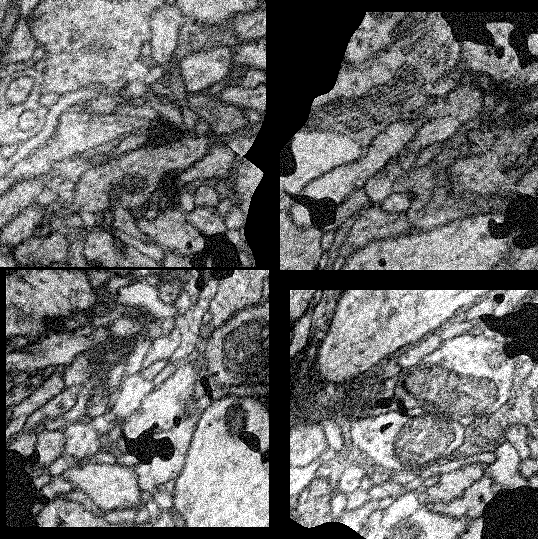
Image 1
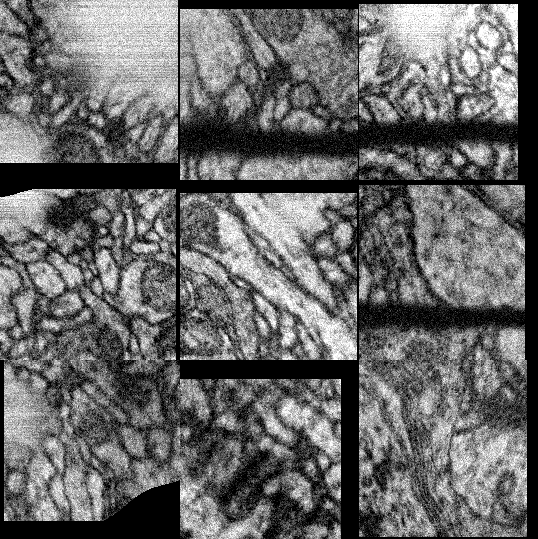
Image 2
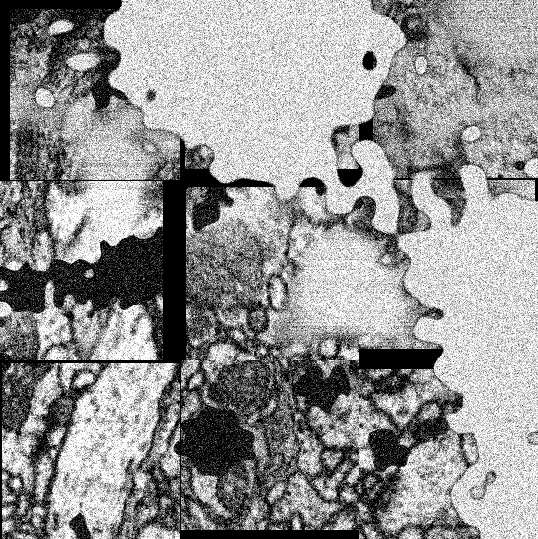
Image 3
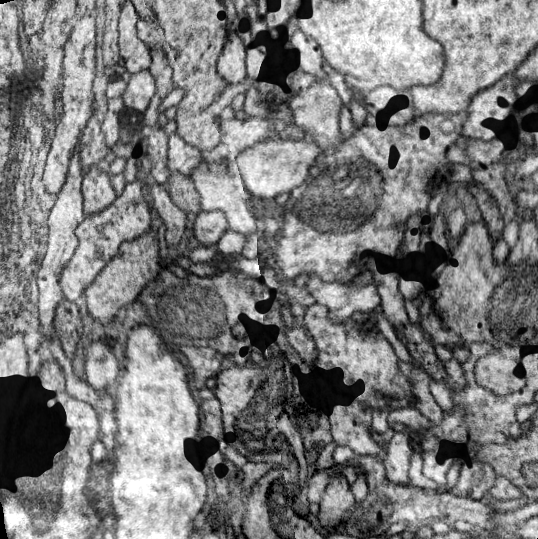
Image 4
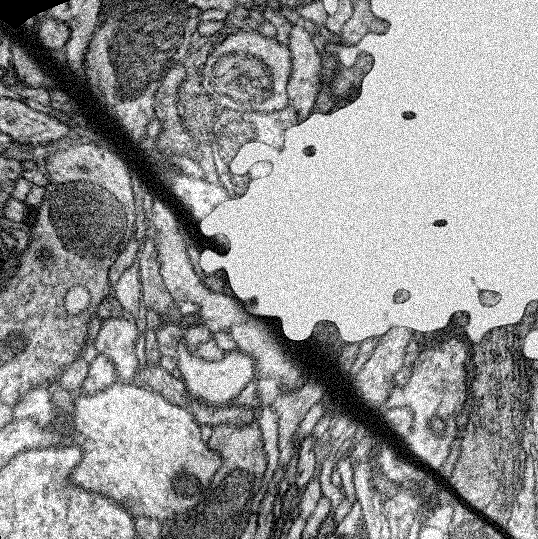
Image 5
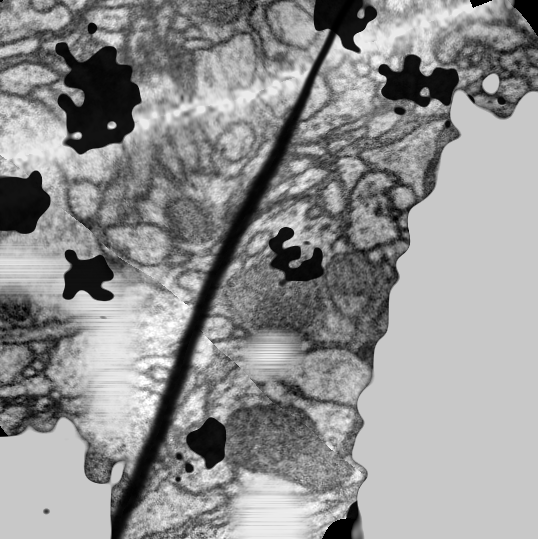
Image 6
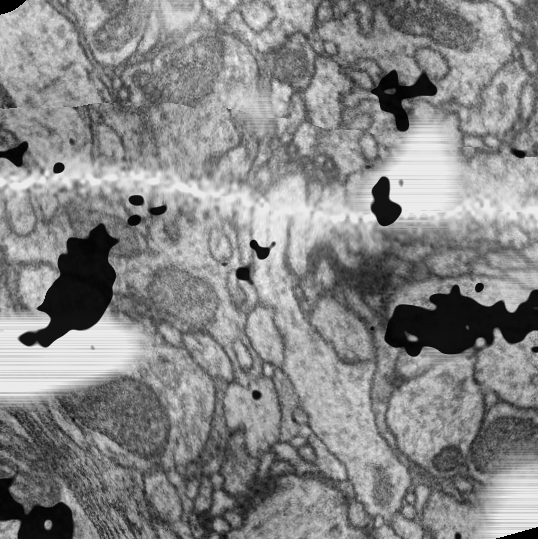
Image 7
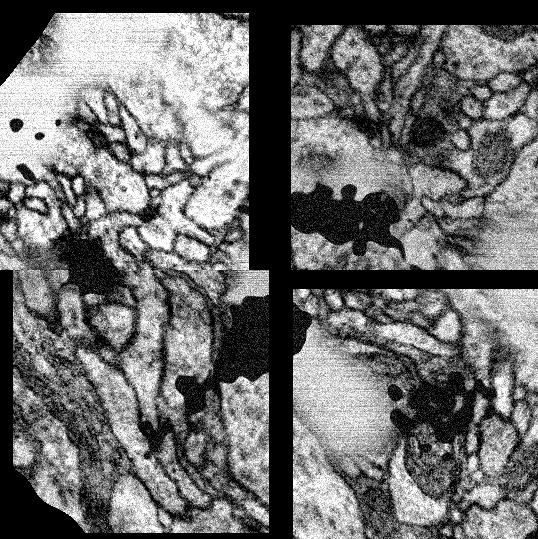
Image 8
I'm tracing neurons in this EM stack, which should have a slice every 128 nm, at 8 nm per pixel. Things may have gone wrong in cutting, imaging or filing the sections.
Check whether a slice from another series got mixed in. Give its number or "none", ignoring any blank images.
none

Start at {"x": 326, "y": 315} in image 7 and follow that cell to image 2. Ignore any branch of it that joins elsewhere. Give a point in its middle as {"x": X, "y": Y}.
{"x": 143, "y": 401}

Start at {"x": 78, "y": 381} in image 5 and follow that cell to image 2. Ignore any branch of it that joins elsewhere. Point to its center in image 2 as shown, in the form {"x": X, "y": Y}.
{"x": 352, "y": 126}

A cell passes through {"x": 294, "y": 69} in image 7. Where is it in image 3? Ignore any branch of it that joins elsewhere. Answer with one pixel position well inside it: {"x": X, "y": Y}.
{"x": 327, "y": 484}

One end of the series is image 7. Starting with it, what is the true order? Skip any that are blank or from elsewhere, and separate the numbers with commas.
7, 6, 3, 4, 8, 1, 2, 5

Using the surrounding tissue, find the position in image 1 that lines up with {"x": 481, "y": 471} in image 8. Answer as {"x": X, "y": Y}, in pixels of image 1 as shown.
{"x": 426, "y": 494}

